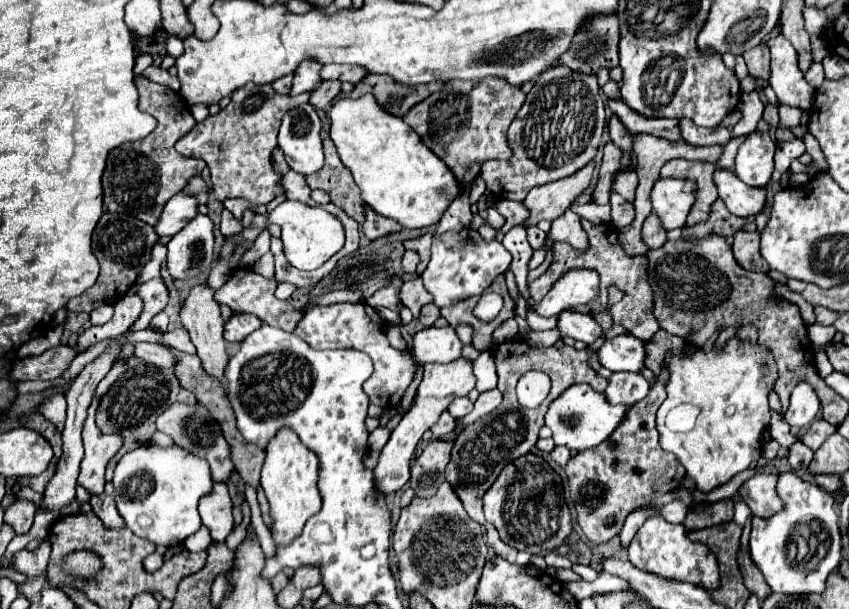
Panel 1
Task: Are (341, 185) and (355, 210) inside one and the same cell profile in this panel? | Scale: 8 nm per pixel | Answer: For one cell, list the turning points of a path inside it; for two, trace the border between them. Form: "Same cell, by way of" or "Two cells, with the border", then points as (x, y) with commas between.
Same cell, by way of (352, 196)

